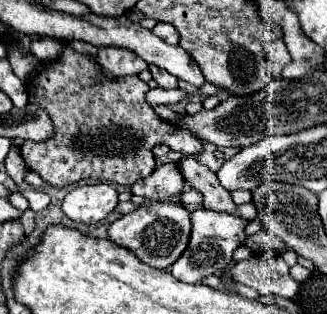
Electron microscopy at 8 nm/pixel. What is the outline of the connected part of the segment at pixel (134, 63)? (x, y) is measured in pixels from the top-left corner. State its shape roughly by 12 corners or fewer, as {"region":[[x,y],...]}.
{"region":[[98,48],[98,64],[116,78],[148,68],[126,48]]}

